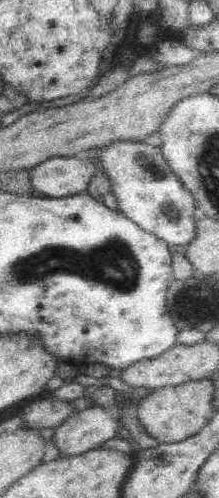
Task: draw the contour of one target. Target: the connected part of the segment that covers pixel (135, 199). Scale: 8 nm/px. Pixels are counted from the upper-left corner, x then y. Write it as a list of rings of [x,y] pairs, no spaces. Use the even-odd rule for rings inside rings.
[[[117,141],[102,146],[96,150],[90,150],[87,155],[94,158],[97,166],[101,167],[103,172],[111,181],[111,190],[115,195],[117,206],[129,220],[138,224],[143,230],[149,231],[157,238],[164,240],[167,244],[173,246],[189,245],[194,239],[196,231],[196,220],[198,214],[194,203],[193,195],[185,190],[182,182],[177,179],[177,176],[169,169],[169,165],[163,158],[159,146],[152,146],[144,141]]]

